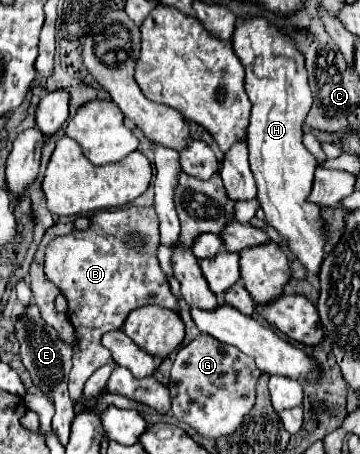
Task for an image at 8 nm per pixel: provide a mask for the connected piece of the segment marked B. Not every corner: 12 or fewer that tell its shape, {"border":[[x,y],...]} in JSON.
{"border":[[156,211],[94,213],[46,247],[78,353],[72,401],[142,305],[178,311]]}

